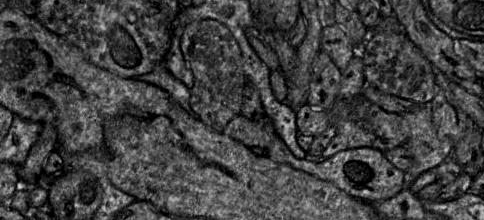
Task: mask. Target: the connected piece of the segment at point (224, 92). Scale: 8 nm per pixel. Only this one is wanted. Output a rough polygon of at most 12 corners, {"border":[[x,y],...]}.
{"border":[[183,27],[190,106],[216,132],[241,114],[246,77],[231,31]]}

